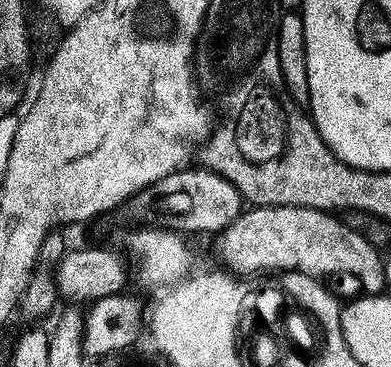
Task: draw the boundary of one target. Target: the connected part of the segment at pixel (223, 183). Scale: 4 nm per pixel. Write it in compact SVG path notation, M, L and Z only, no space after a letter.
M204 167L189 168L178 172L179 191L169 194L167 200L163 199L157 205L159 214L167 214L166 228L182 235L190 235L189 233L215 235L224 232L225 228L244 210L244 198L229 180L223 179L218 173Z

